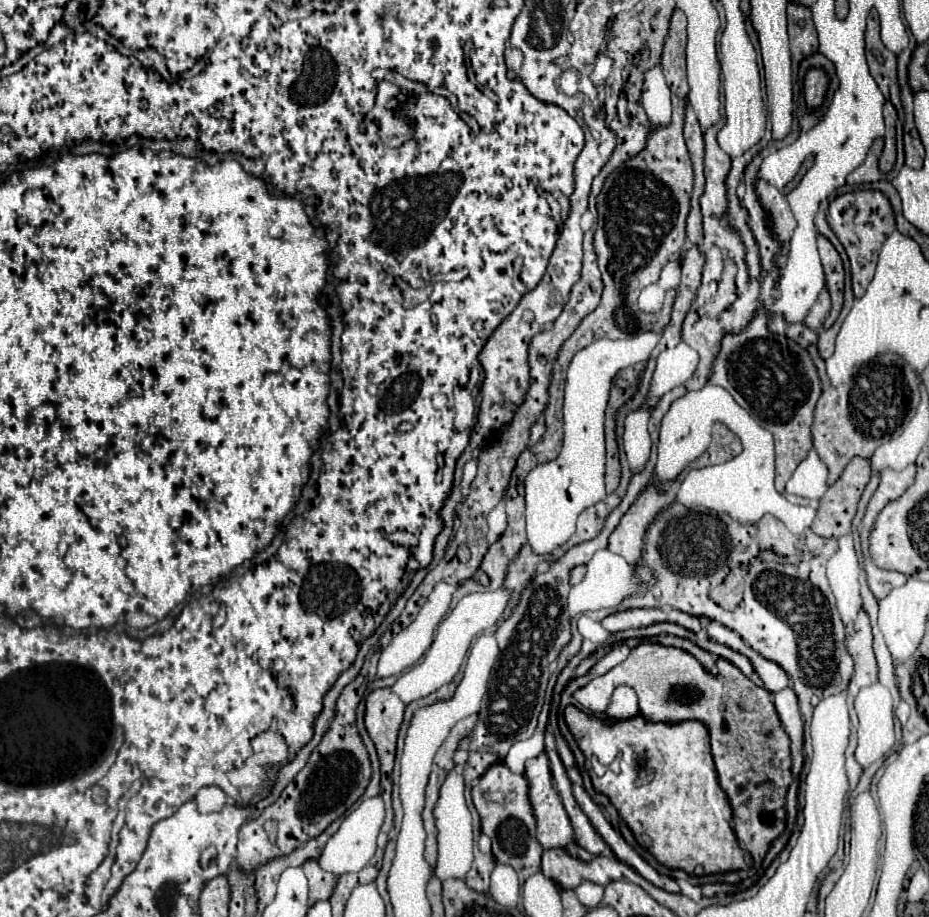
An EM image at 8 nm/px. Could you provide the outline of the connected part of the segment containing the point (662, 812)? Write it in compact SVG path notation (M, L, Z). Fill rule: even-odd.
M573 705L565 709L565 721L586 757L585 768L590 771L593 787L599 793L609 795L619 819L633 831L637 843L643 845L661 865L683 869L689 875L745 869L745 853L731 827L733 811L719 787L709 733L701 721L667 725L649 723L637 715L627 721L605 725L599 717L587 715ZM619 753L623 761L621 773L615 775L615 781L611 781L609 787L605 787L605 774L602 777L594 775L590 759L595 755L603 765L609 765ZM633 753L639 753L637 767L633 765ZM637 769L653 769L655 779L643 787L635 787L633 779L637 777Z

